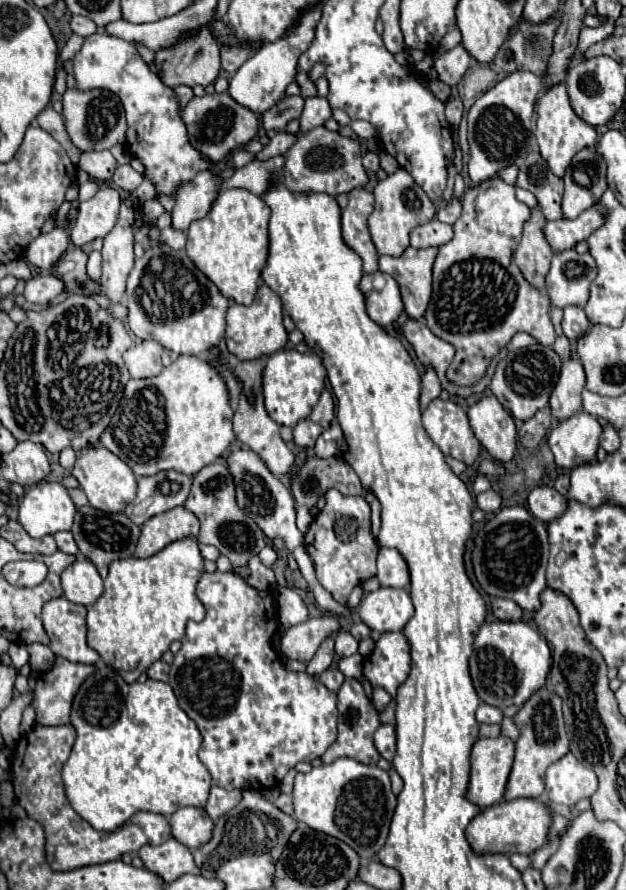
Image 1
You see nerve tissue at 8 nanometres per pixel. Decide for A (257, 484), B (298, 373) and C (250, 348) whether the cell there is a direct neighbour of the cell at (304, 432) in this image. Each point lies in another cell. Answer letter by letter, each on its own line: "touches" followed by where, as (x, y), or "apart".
A: apart
B: touches (300, 420)
C: apart

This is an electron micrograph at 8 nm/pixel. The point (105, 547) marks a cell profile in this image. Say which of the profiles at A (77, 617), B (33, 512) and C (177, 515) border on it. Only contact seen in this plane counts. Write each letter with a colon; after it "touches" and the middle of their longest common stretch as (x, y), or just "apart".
A: apart
B: touches (73, 518)
C: touches (137, 541)

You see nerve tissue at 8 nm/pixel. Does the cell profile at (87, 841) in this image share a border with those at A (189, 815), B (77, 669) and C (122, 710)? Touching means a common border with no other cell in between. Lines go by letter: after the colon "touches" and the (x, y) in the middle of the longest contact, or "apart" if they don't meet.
A: touches (169, 826)
B: touches (52, 725)
C: touches (77, 812)

